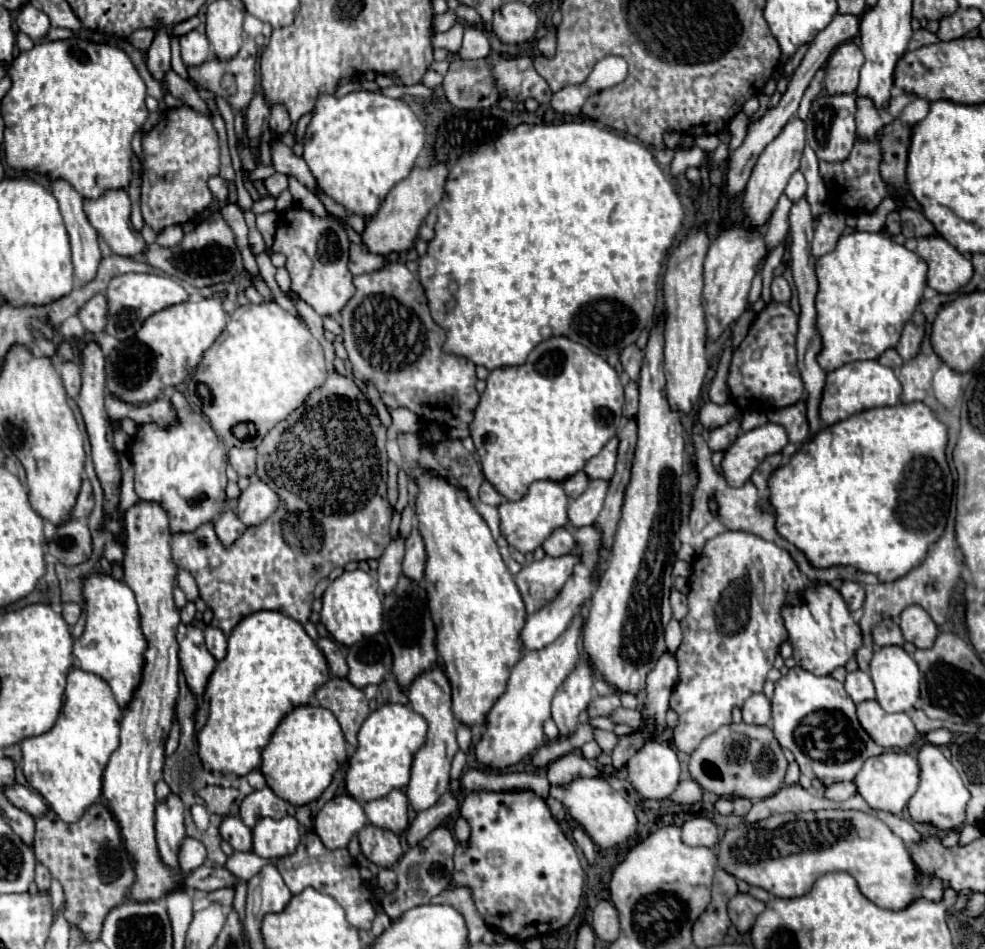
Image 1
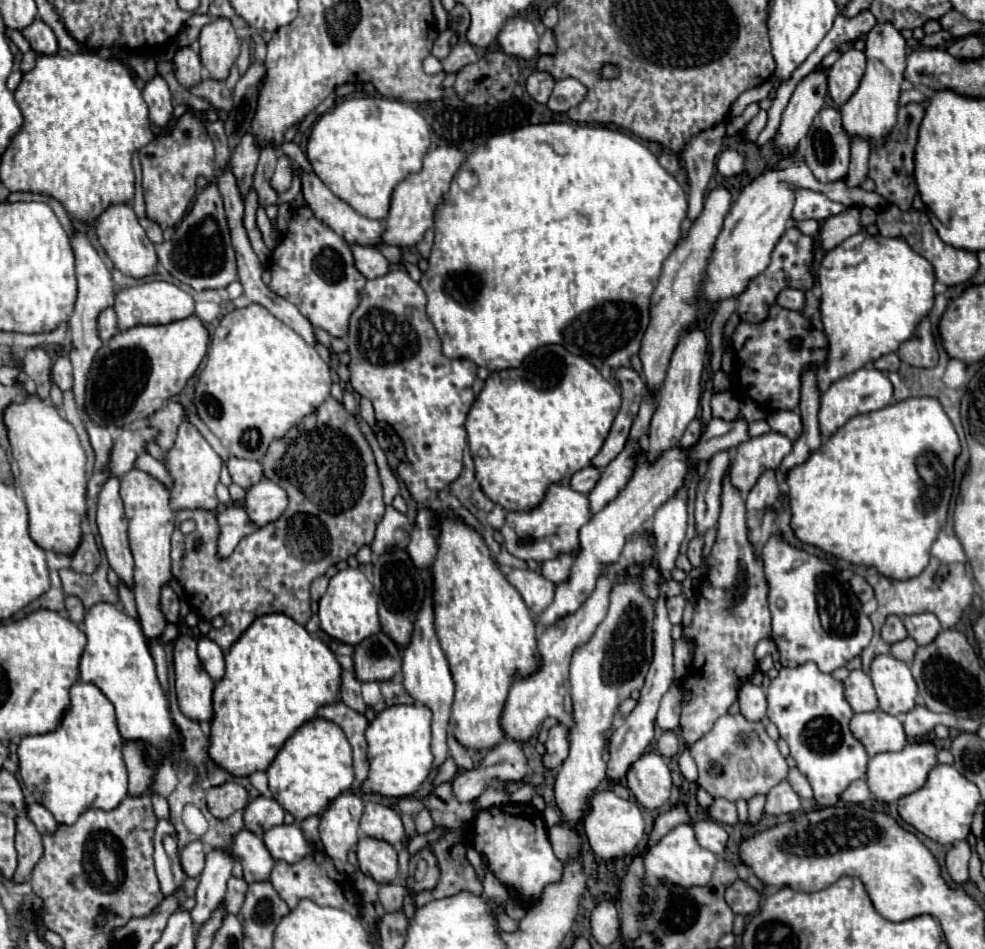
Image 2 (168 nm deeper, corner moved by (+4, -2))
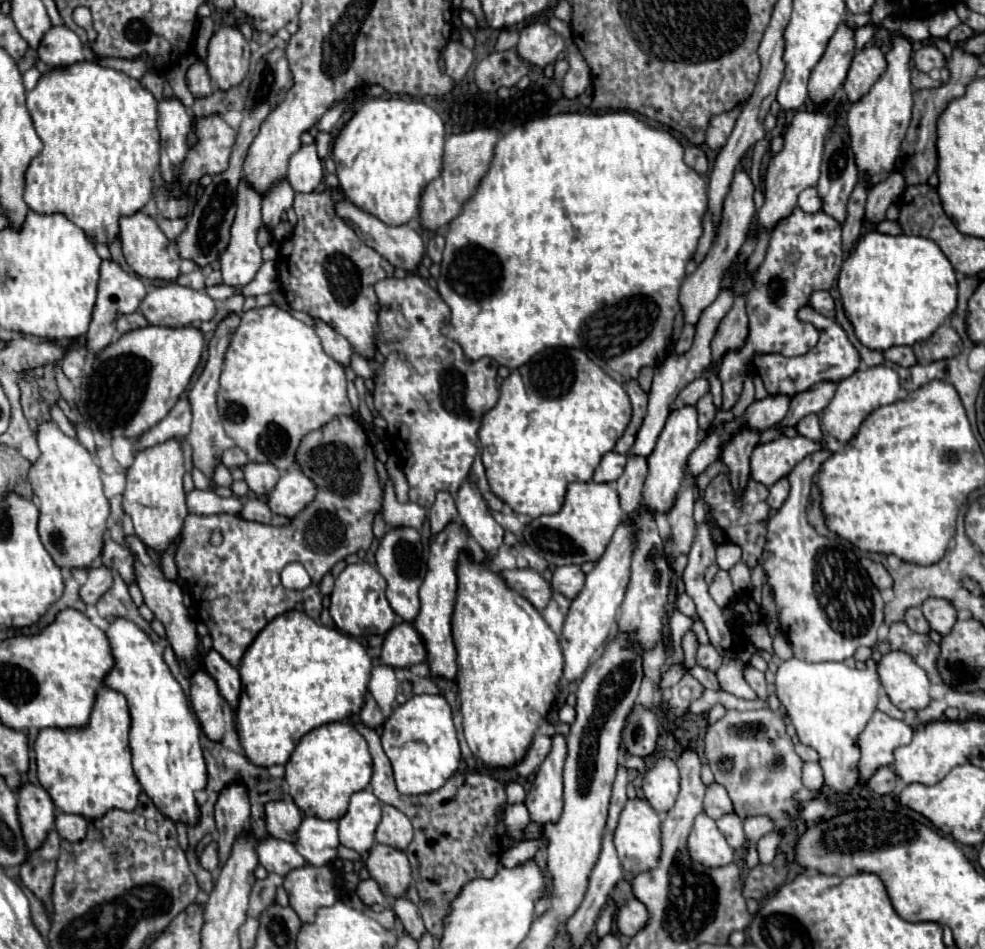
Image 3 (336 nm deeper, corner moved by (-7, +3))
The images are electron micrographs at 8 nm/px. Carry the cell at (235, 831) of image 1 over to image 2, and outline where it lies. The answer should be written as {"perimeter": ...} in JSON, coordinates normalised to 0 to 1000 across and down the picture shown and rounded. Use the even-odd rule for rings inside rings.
{"perimeter":[[[252,874],[242,876],[236,882],[231,897],[236,897],[236,901],[246,909],[250,930],[273,927],[278,905],[262,880]]]}

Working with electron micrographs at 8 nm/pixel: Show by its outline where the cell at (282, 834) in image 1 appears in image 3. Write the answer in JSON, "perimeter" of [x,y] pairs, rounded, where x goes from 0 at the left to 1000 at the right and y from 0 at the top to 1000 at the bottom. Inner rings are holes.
{"perimeter":[[[314,860],[302,877],[302,896],[316,913],[334,913],[342,904],[342,866]]]}

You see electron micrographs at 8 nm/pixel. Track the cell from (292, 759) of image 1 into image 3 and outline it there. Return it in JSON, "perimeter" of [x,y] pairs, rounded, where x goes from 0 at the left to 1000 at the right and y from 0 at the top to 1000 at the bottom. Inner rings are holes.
{"perimeter":[[[336,761],[310,773],[289,805],[293,837],[310,860],[344,864],[350,860],[356,837],[371,832],[377,824],[379,805],[371,778],[350,761]]]}

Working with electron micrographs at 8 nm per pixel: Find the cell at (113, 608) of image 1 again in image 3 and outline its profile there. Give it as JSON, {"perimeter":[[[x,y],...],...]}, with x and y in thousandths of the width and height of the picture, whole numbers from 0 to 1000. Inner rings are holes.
{"perimeter":[[[119,651],[111,658],[109,672],[117,693],[107,723],[125,731],[133,750],[131,786],[135,792],[135,811],[147,837],[176,866],[198,870],[202,866],[202,847],[198,835],[210,826],[210,809],[202,784],[204,767],[192,748],[182,719],[172,708],[165,691],[157,687],[151,670],[131,653]]]}

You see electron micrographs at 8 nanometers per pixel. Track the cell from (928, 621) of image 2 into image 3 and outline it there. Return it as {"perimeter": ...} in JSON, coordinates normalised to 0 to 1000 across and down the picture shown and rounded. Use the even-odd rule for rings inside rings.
{"perimeter":[[[941,630],[941,634],[937,634],[937,647],[945,664],[951,664],[955,670],[961,670],[972,655],[970,639],[959,630]]]}

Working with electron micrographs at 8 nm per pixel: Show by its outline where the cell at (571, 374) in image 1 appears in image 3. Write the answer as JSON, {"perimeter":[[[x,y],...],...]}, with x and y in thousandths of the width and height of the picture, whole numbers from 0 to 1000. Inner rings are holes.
{"perimeter":[[[553,369],[545,375],[545,381],[541,379],[539,386],[531,386],[531,392],[521,390],[517,398],[513,398],[505,426],[490,438],[486,464],[498,518],[517,531],[525,542],[547,546],[551,542],[568,540],[576,512],[580,508],[596,508],[602,504],[612,478],[624,472],[639,443],[641,424],[632,407],[618,398],[608,386],[600,384],[590,369]]]}

